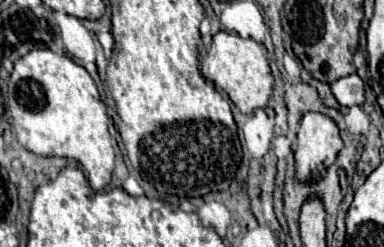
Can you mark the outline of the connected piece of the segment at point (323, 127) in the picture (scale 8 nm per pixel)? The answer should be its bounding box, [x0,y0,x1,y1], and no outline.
[295,111,343,181]

